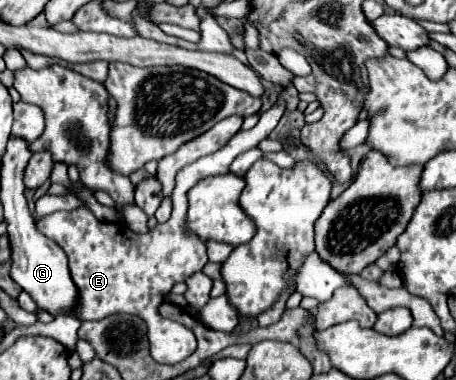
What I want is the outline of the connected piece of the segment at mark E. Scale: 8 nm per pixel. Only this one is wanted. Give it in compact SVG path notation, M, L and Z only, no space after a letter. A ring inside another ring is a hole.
M280 98L274 108L260 114L260 120L252 130L240 130L222 150L182 168L176 176L176 188L172 192L174 206L170 220L166 224L158 224L146 234L134 234L125 223L100 222L90 210L58 212L36 222L38 230L54 240L70 260L70 274L78 288L78 308L74 308L74 316L80 320L102 320L116 312L136 314L148 324L148 340L152 348L150 354L156 362L176 364L188 358L196 350L196 338L192 330L158 314L158 306L164 300L162 294L168 294L176 282L184 282L208 262L204 242L186 230L188 190L206 176L226 174L238 154L258 146L264 138L268 138L284 112L286 102Z

